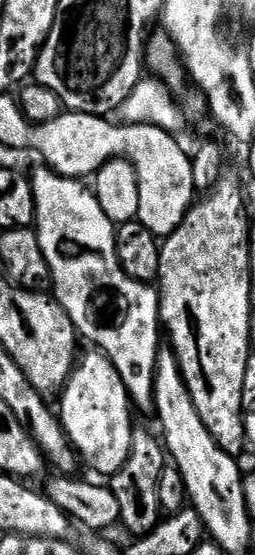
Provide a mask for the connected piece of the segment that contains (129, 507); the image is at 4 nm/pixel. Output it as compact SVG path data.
M142 428L135 429L132 436L132 450L120 472L116 472L108 482L112 496L120 504L118 521L121 529L126 529L130 536L141 536L158 527L163 517L160 504L160 472L168 464L168 455L157 433L149 434Z

